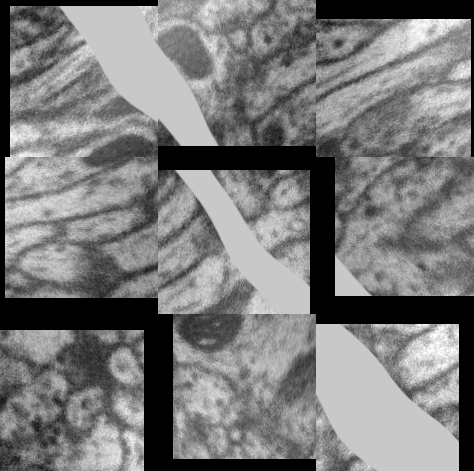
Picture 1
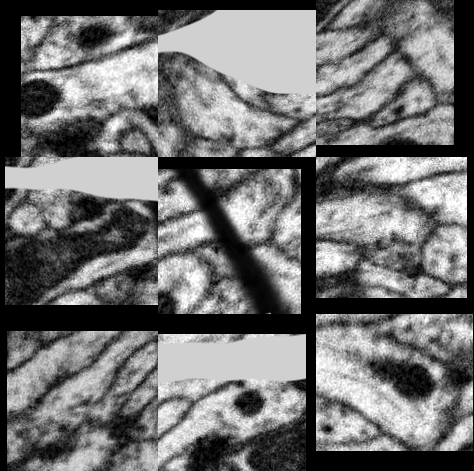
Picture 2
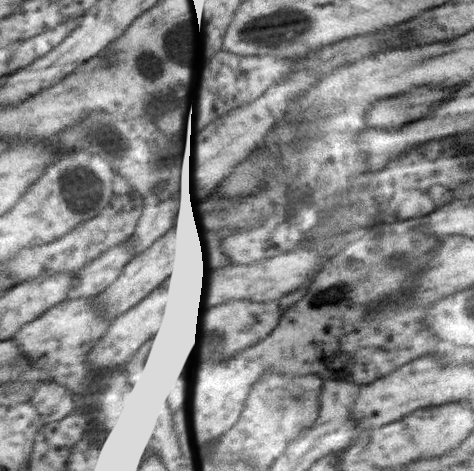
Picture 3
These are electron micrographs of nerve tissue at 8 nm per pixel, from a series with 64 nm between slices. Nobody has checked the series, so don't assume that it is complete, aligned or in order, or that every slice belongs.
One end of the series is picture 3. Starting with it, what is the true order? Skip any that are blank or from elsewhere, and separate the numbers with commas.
3, 1, 2

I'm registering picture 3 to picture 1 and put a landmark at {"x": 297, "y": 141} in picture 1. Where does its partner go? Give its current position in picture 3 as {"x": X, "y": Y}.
{"x": 261, "y": 220}

